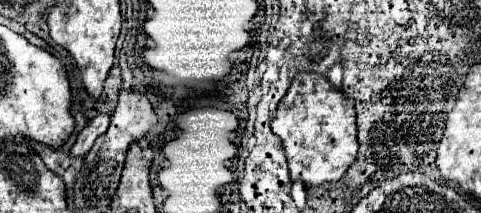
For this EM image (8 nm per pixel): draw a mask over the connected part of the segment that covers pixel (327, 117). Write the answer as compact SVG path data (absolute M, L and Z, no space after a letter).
M296 74L272 120L272 132L282 140L290 178L294 182L304 182L306 186L338 182L358 152L354 100L340 90L334 90L320 74Z

